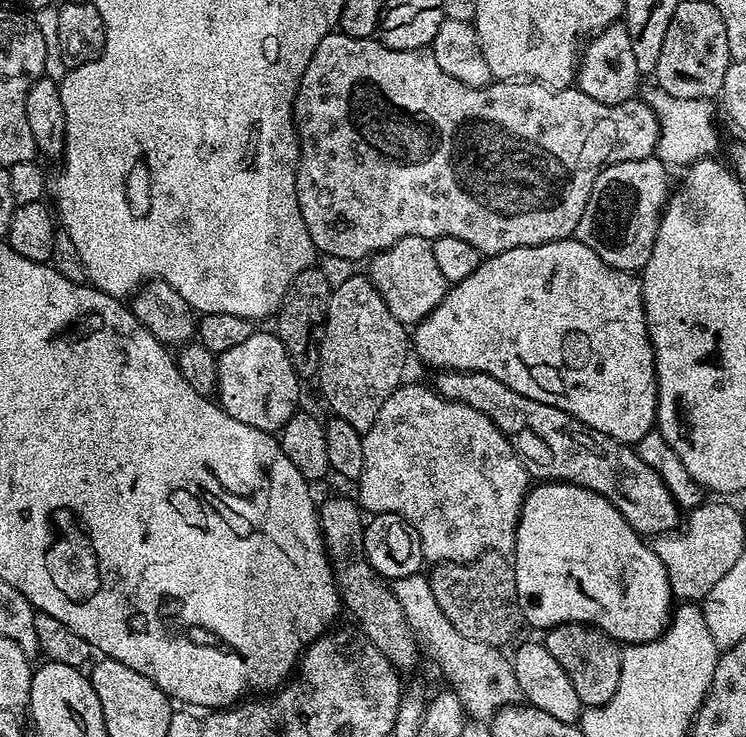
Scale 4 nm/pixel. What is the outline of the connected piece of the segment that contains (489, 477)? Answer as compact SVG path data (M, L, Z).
M401 383L400 387L394 390L394 394L390 394L390 398L386 398L386 402L382 402L382 410L378 410L378 418L374 418L374 426L370 426L370 430L363 433L362 474L358 481L358 487L360 487L358 503L361 509L368 514L393 512L406 518L406 522L410 522L410 526L414 526L414 530L418 530L425 561L431 562L433 565L464 564L468 560L476 560L483 552L511 553L516 546L516 527L520 521L524 497L528 495L530 487L528 472L512 448L511 440L504 437L502 430L498 430L498 426L494 426L494 422L490 418L486 418L486 414L474 410L474 406L468 406L458 400L448 400L441 396L435 387L423 388L420 384L408 383Z

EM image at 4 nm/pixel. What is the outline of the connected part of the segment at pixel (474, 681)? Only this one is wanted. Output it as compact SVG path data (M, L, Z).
M416 573L393 581L395 597L402 605L408 625L417 639L424 645L425 653L436 662L446 678L449 689L462 702L465 715L473 721L489 721L498 709L508 704L521 703L523 692L518 686L515 663L495 644L476 642L464 634L458 634L450 621L442 613L442 608L434 599L427 575Z

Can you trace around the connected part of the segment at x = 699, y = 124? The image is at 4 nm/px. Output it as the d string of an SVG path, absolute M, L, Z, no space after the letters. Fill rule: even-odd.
M652 86L648 93L643 93L645 104L654 110L660 127L660 137L656 143L654 153L656 159L664 165L677 170L713 155L712 152L720 144L720 136L716 133L716 112L712 100L699 100L698 98L674 98L666 94L659 86Z

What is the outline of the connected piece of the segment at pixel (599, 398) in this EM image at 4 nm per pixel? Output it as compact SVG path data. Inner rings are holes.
M575 238L506 250L497 256L481 259L478 270L474 270L470 278L462 278L462 282L451 285L435 310L415 325L414 356L422 363L429 364L432 370L490 374L498 378L498 382L510 386L510 390L526 394L526 398L534 398L538 402L546 402L546 406L554 406L576 420L581 420L586 426L629 446L636 445L639 440L646 438L648 432L656 428L656 403L660 388L656 384L656 350L652 347L652 339L646 326L641 277L630 272L619 272L614 266L602 262L602 258L598 258L598 254L590 250L590 246Z

